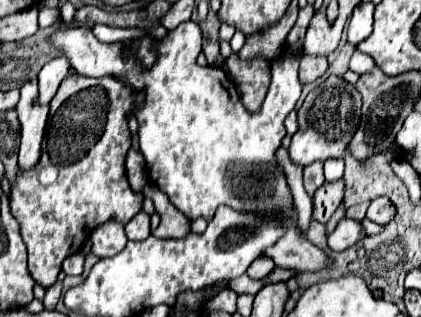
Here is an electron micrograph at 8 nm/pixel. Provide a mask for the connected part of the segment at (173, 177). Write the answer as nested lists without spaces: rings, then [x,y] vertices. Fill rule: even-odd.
[[[192,20],[182,22],[176,30],[154,42],[158,58],[150,68],[144,68],[138,62],[130,40],[104,44],[92,34],[92,30],[82,26],[58,28],[52,42],[70,58],[72,68],[80,76],[114,76],[134,92],[144,94],[142,106],[134,106],[134,116],[138,120],[138,142],[146,160],[148,178],[188,220],[200,216],[210,220],[218,206],[230,206],[232,210],[260,216],[268,216],[268,210],[276,210],[276,206],[288,206],[288,210],[292,210],[288,230],[276,240],[276,246],[264,250],[262,256],[272,258],[280,268],[292,268],[298,272],[314,272],[330,264],[328,256],[308,242],[298,228],[292,194],[286,176],[276,162],[276,150],[286,136],[284,118],[294,110],[302,92],[298,80],[300,52],[284,50],[286,54],[282,52],[276,62],[272,62],[272,84],[266,100],[258,112],[248,114],[222,68],[200,68],[196,64],[202,50],[202,32]],[[126,50],[130,56],[124,60]]]

